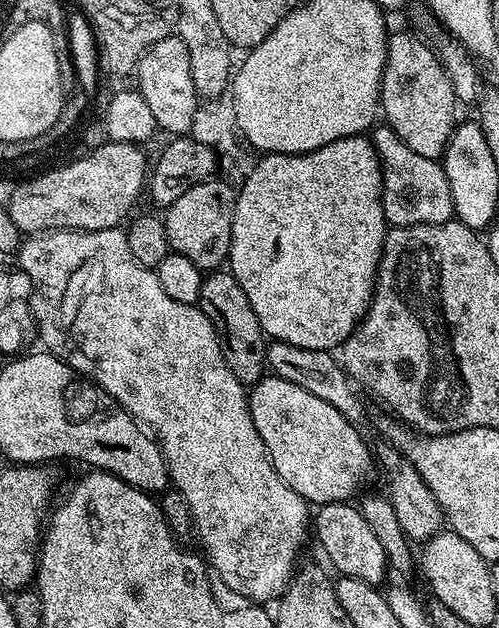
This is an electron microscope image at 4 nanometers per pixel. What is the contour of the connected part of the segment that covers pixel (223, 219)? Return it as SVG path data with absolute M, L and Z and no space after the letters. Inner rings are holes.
M214 176L207 182L187 188L187 192L172 202L163 214L170 251L187 256L187 260L191 260L191 264L198 266L202 272L224 267L229 256L237 190L219 179Z

